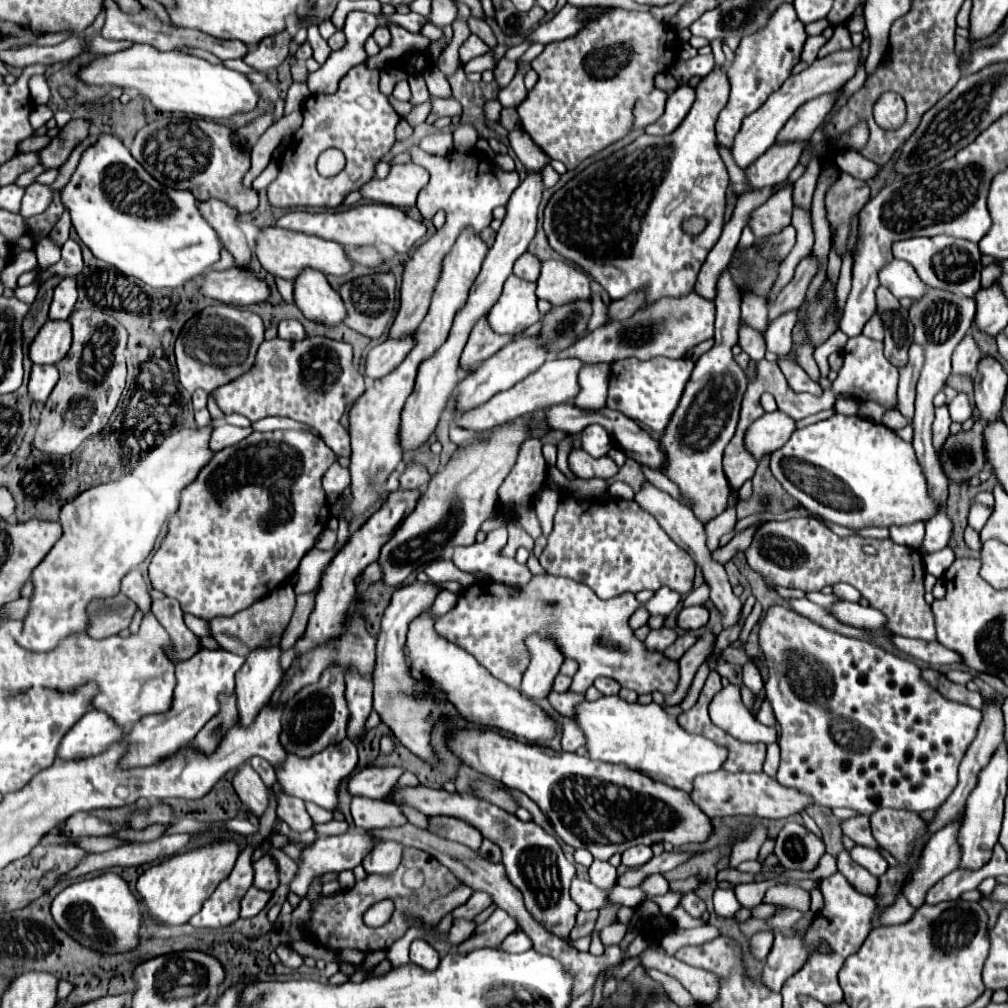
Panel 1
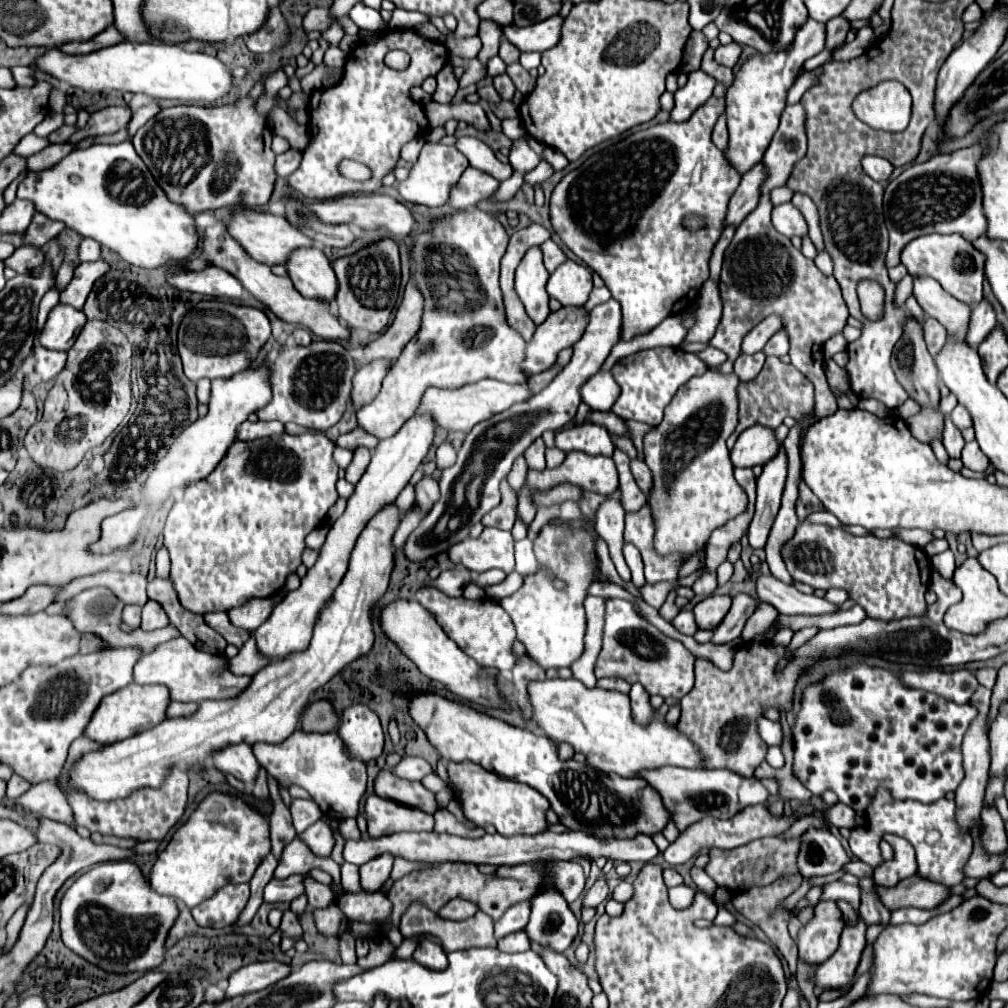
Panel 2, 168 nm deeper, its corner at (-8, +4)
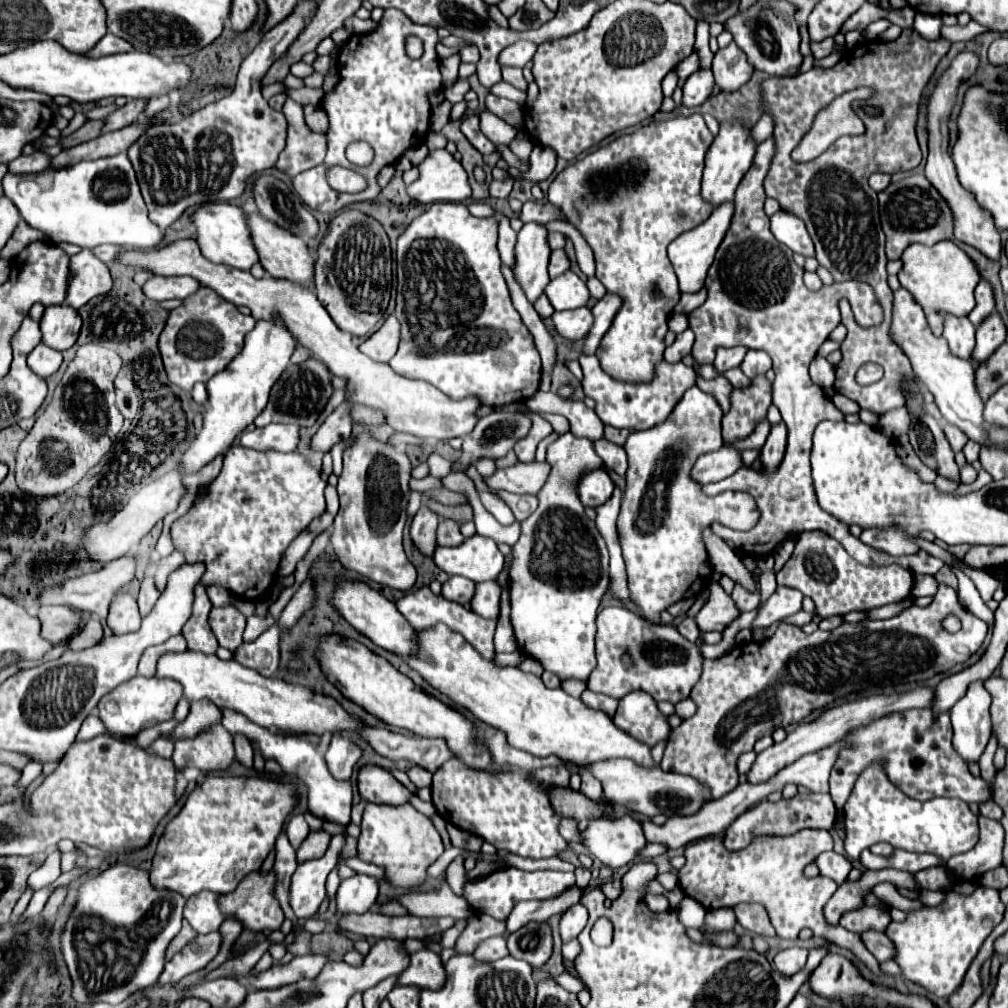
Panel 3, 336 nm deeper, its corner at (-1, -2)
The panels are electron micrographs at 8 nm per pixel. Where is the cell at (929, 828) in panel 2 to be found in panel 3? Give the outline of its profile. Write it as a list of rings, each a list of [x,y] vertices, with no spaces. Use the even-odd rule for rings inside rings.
[[[870,766],[860,774],[852,796],[844,806],[844,820],[844,850],[852,860],[860,860],[862,850],[872,844],[888,842],[894,848],[910,852],[930,852],[946,862],[954,854],[968,852],[974,842],[978,842],[978,818],[970,812],[966,802],[958,798],[934,798],[930,802],[912,800],[894,788],[880,766]],[[900,820],[904,820],[904,824],[900,824]]]

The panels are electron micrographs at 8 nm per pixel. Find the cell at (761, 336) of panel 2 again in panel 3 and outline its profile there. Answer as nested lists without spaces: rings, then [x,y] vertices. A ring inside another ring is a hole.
[[[736,346],[736,348],[720,348],[716,354],[716,362],[714,368],[718,372],[726,372],[730,368],[736,368],[742,364],[742,358],[746,356],[748,348],[746,346]]]

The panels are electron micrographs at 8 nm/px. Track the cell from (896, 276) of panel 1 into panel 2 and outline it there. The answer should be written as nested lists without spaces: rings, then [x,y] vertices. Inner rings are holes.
[[[915,278],[913,296],[921,304],[921,308],[937,318],[949,334],[965,336],[969,322],[971,322],[971,306],[965,302],[959,302],[951,294],[947,294],[941,284],[933,278]]]

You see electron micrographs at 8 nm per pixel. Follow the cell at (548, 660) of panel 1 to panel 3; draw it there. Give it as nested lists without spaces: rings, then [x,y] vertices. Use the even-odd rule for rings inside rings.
[[[566,432],[558,436],[546,452],[546,460],[552,466],[550,482],[538,492],[538,508],[522,522],[520,540],[512,546],[514,564],[510,570],[510,604],[512,604],[512,628],[518,642],[518,648],[538,660],[544,670],[558,674],[562,680],[578,678],[588,680],[590,672],[596,666],[594,656],[594,634],[596,634],[596,612],[602,596],[608,590],[608,550],[604,538],[600,536],[596,524],[586,516],[582,502],[574,490],[576,478],[590,468],[600,468],[602,460],[594,454],[594,442],[588,438],[572,436]]]

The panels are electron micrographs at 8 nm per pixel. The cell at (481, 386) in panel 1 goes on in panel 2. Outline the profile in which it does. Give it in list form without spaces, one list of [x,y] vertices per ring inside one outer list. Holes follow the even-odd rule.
[[[563,306],[551,312],[543,324],[537,326],[533,340],[527,344],[523,372],[527,376],[547,370],[563,348],[573,346],[585,332],[585,306]]]

